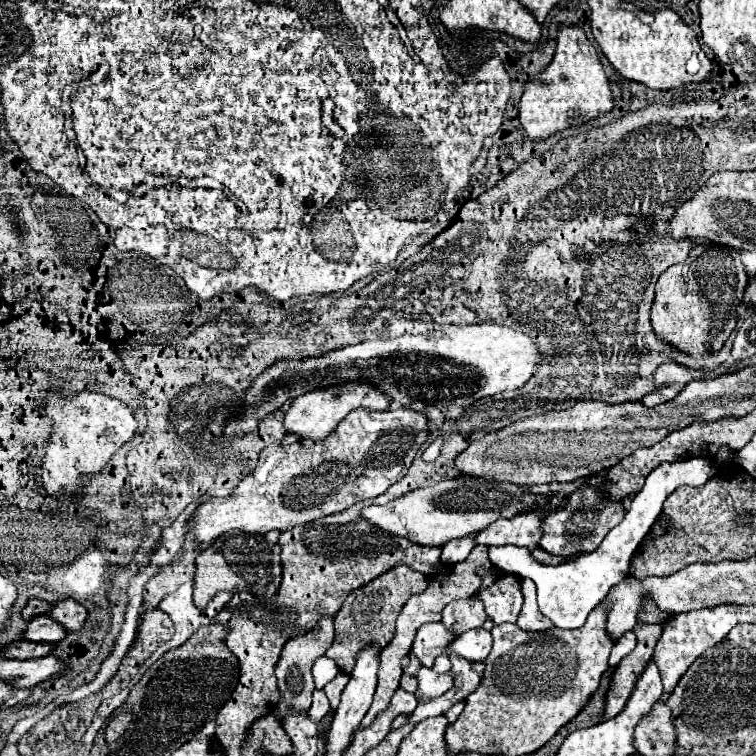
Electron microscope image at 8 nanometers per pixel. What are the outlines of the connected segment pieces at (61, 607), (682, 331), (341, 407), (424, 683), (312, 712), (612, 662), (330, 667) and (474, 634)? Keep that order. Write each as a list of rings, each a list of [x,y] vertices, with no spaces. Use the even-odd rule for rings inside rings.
[[[73,599],[59,601],[47,615],[53,617],[57,623],[65,625],[69,631],[81,629],[83,623],[87,621],[87,609],[83,605],[79,605],[77,601],[73,601]]]
[[[697,245],[685,263],[667,269],[655,289],[651,327],[659,341],[693,357],[715,355],[737,325],[737,307],[747,287],[747,273],[735,249],[723,245]]]
[[[345,383],[339,385],[339,391],[335,389],[315,389],[309,393],[303,393],[303,397],[297,397],[293,401],[293,405],[289,407],[289,411],[285,413],[285,427],[289,433],[299,435],[303,439],[313,439],[313,441],[321,441],[321,437],[327,437],[335,425],[345,419],[353,409],[359,407],[369,407],[369,409],[377,409],[377,411],[385,411],[391,405],[391,397],[387,393],[383,393],[381,389],[373,387],[371,383]]]
[[[421,667],[417,673],[417,679],[419,679],[419,689],[417,689],[415,697],[437,697],[453,687],[451,671],[449,673],[435,673],[431,669]]]
[[[315,689],[313,691],[313,705],[309,709],[309,717],[311,719],[323,719],[327,713],[329,713],[329,701],[327,701],[327,695],[323,689]]]
[[[633,631],[625,633],[625,635],[615,643],[615,647],[613,647],[613,651],[611,651],[611,657],[609,657],[609,671],[615,669],[615,667],[619,665],[619,661],[621,661],[627,653],[631,653],[631,649],[635,649],[635,633],[633,633]]]
[[[319,657],[317,661],[315,661],[315,665],[313,665],[313,677],[315,677],[315,687],[325,687],[331,679],[335,679],[337,677],[337,673],[339,673],[341,669],[335,665],[335,661],[333,659],[329,659],[329,657]]]
[[[485,629],[465,631],[455,639],[451,651],[467,661],[485,661],[491,651],[491,633]]]

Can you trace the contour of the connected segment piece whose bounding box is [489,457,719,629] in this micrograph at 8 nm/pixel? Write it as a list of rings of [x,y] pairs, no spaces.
[[[691,457],[687,461],[675,461],[675,463],[663,463],[655,467],[647,477],[641,493],[631,501],[631,507],[625,515],[625,519],[603,539],[601,547],[595,553],[579,555],[575,559],[569,559],[561,565],[543,565],[537,559],[533,559],[531,551],[527,547],[517,545],[489,545],[489,561],[507,571],[521,577],[529,577],[537,587],[537,603],[541,613],[553,621],[555,627],[561,629],[579,629],[585,625],[587,615],[607,597],[609,589],[623,581],[629,575],[629,561],[633,553],[637,551],[643,537],[649,533],[653,523],[657,521],[663,501],[681,485],[703,485],[709,479],[713,479],[719,473],[717,461],[707,461],[703,457]]]

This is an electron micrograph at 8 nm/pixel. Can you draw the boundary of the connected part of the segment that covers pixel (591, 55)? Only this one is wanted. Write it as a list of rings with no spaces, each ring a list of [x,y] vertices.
[[[563,25],[559,29],[557,49],[551,65],[525,85],[525,93],[519,103],[519,121],[523,129],[531,141],[545,141],[569,127],[591,123],[615,107],[617,103],[595,47],[585,37],[581,27]]]

